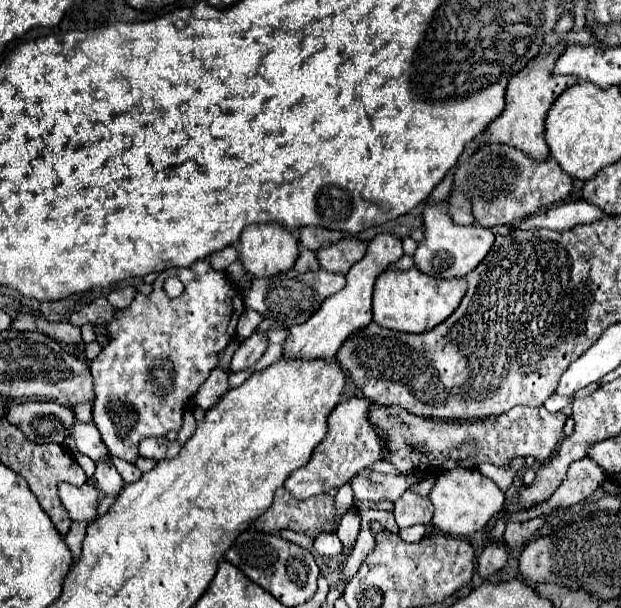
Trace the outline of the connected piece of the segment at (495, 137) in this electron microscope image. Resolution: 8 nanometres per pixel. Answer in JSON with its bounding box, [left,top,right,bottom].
[484,50,578,160]

